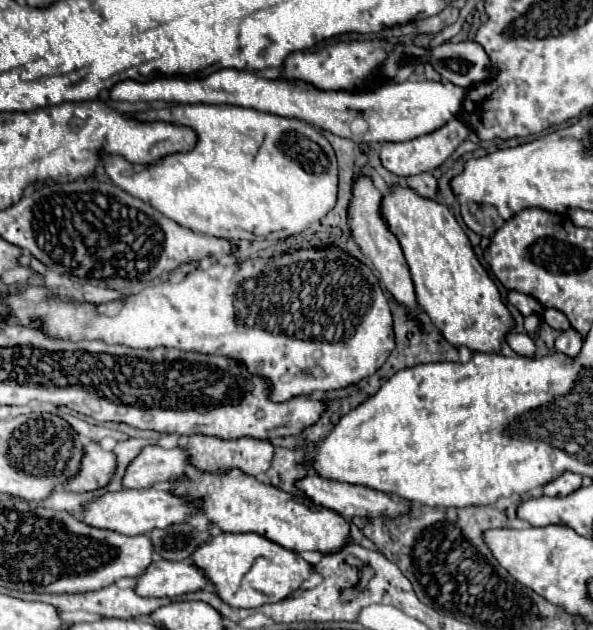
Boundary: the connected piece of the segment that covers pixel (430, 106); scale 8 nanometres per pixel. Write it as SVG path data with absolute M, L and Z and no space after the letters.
M218 70L206 78L156 78L152 82L134 82L124 80L110 90L112 100L126 102L180 102L180 104L234 104L248 106L254 110L298 118L316 128L328 130L332 134L352 138L358 142L358 136L350 132L350 124L356 118L368 122L368 130L360 136L360 142L404 142L424 134L434 132L444 126L448 120L456 118L460 112L466 90L450 82L432 82L432 80L414 80L402 84L384 84L368 92L350 92L350 90L320 90L308 82L300 80L266 80L254 72L240 70Z

